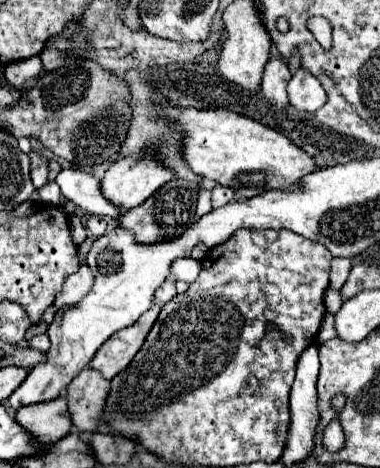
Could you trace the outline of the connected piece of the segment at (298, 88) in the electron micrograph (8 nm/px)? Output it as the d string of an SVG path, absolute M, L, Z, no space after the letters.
M300 68L292 76L286 92L288 92L290 104L302 112L316 112L326 102L326 92L322 84L316 80L316 76L306 72L304 68Z

